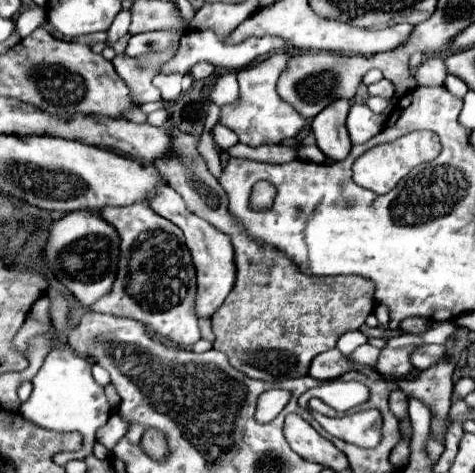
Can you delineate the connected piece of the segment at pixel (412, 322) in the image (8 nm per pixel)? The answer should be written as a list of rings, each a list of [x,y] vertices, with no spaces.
[[[411,317],[411,319],[405,319],[401,325],[399,325],[399,329],[403,331],[403,333],[409,333],[409,335],[421,335],[421,333],[425,333],[427,329],[429,329],[429,319],[423,319],[423,317]]]

